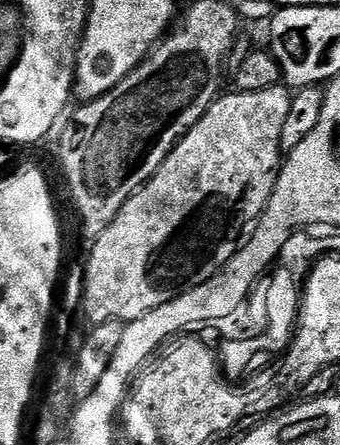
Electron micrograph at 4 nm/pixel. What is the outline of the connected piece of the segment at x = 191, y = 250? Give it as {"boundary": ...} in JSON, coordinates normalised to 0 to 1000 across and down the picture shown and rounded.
{"boundary":[[[829,189],[765,207],[674,209],[656,209],[629,222],[606,258],[518,324],[518,333],[500,344],[494,360],[482,360],[482,369],[471,369],[471,378],[453,393],[371,452],[365,467],[353,467],[341,494],[329,494],[329,503],[318,503],[318,512],[306,512],[297,530],[274,537],[268,553],[276,555],[268,557],[265,582],[253,589],[253,634],[247,625],[247,697],[253,688],[253,706],[268,715],[268,726],[353,724],[379,728],[435,710],[435,701],[518,674],[532,661],[550,661],[553,654],[571,652],[579,643],[597,643],[612,629],[624,629],[638,616],[653,613],[653,604],[688,582],[718,528],[771,488],[771,479],[782,472],[800,431],[818,411],[818,387],[835,362],[824,297],[835,297],[835,270],[847,263],[859,211]]]}

